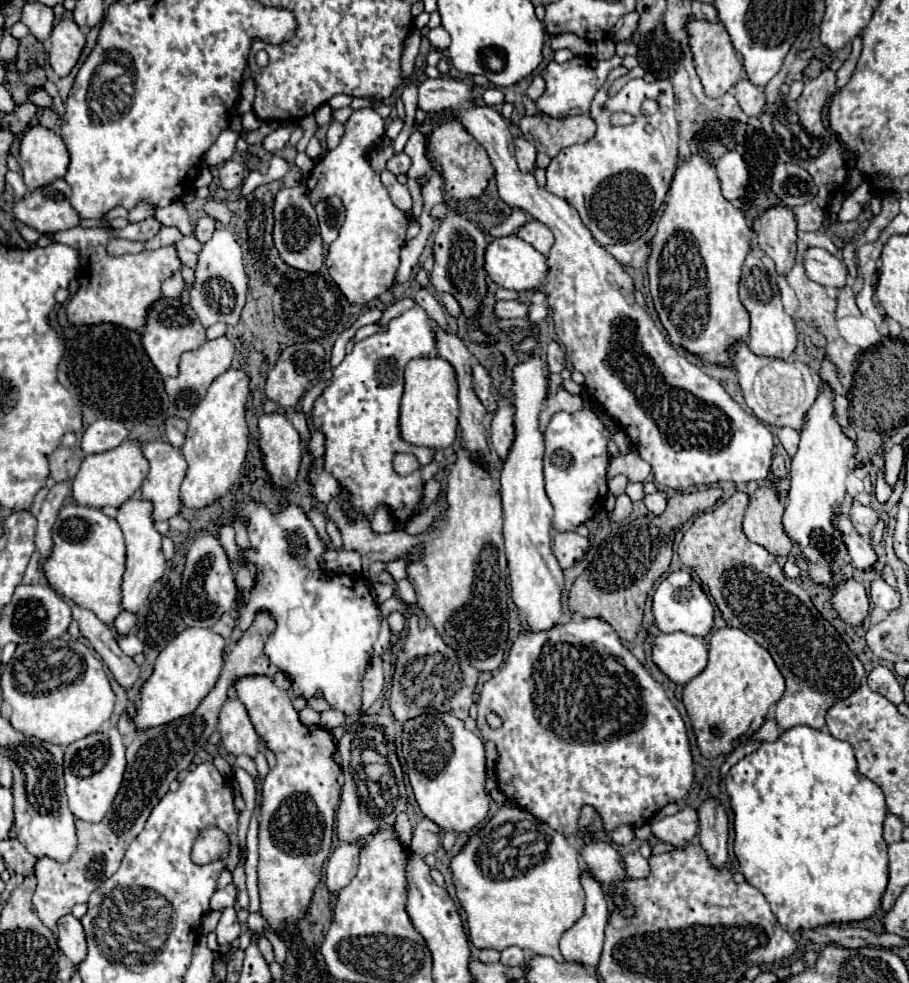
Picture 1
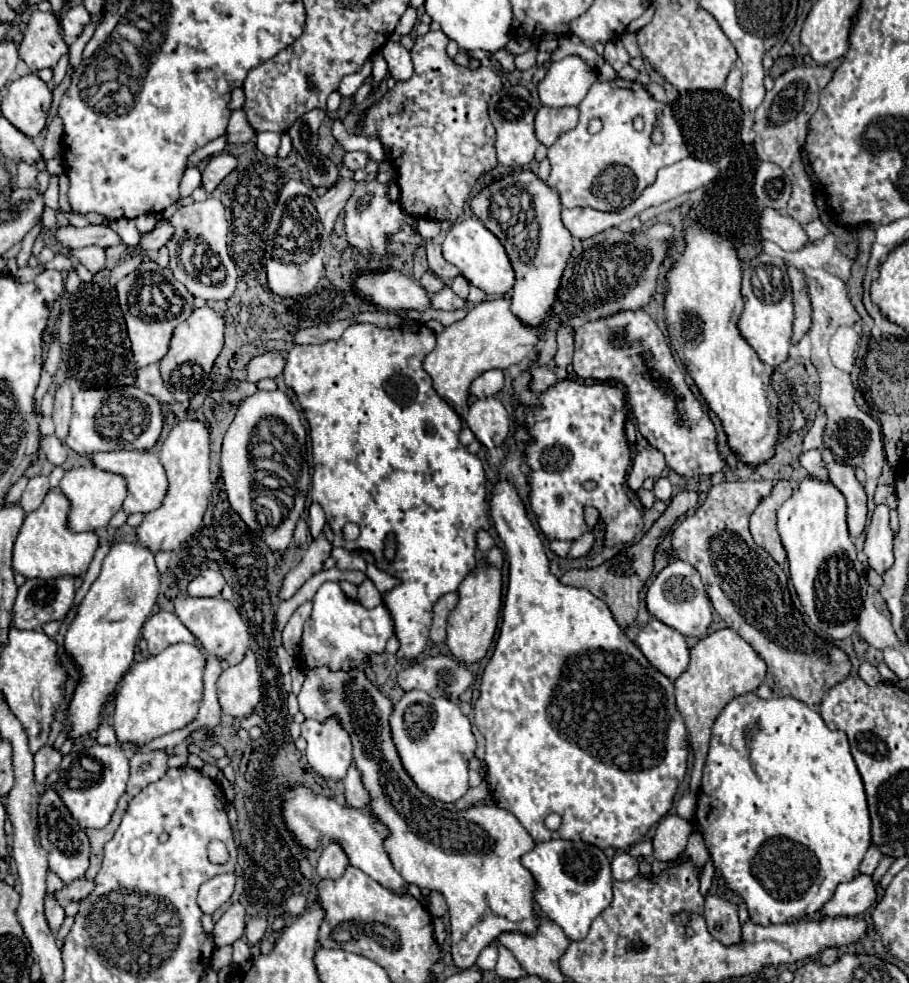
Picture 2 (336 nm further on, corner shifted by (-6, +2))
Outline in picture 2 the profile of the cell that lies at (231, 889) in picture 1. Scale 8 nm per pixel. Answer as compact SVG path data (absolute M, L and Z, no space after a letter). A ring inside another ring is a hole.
M234 873L216 875L210 881L206 881L198 891L198 907L202 909L202 913L212 915L222 903L226 903L234 891L234 881Z

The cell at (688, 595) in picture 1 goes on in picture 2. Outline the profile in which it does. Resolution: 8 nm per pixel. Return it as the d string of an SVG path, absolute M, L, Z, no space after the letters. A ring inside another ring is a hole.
M682 559L670 561L670 565L666 565L658 573L658 577L648 587L646 607L656 619L660 619L662 623L666 623L668 627L676 629L686 637L702 637L708 625L712 623L712 605L706 595L704 583L700 581L700 573Z

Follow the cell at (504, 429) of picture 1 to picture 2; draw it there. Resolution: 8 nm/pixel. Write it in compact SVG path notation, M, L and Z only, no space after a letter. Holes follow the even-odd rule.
M484 397L484 399L476 399L470 405L466 423L482 445L493 448L502 445L502 441L506 439L510 419L504 405L498 399Z

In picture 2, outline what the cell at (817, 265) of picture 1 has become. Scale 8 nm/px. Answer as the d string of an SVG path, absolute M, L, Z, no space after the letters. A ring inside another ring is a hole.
M772 207L760 209L758 225L762 239L774 241L784 251L798 251L808 241L802 225L798 225L790 215L780 215L780 211Z

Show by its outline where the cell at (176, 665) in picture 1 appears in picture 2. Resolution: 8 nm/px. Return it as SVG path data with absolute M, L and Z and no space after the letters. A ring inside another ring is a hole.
M190 643L170 645L162 653L134 663L122 677L116 693L116 707L112 715L116 739L120 743L134 743L142 747L156 737L162 737L192 723L202 701L202 675L204 653Z

